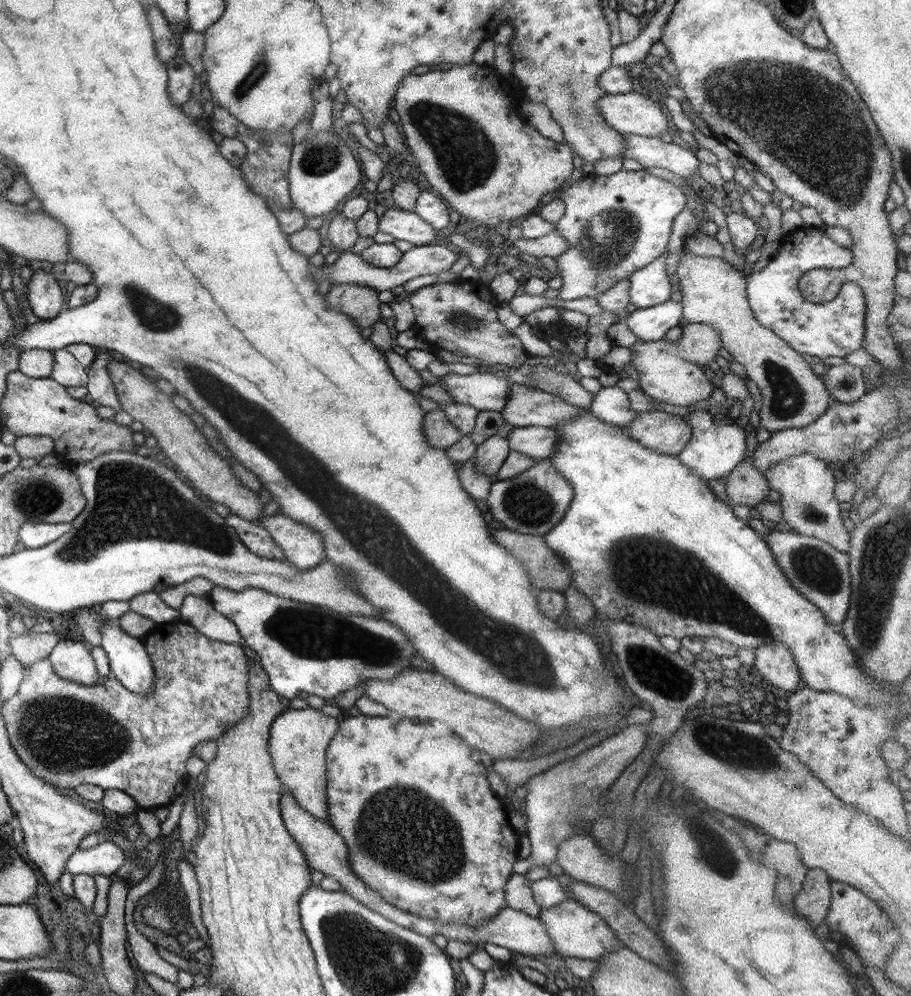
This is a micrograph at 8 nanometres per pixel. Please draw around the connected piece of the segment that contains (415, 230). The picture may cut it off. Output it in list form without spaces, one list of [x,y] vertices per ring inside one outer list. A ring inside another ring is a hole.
[[[398,209],[388,210],[379,218],[379,232],[389,234],[396,240],[405,240],[412,246],[427,245],[435,238],[436,230],[424,222],[415,212]]]

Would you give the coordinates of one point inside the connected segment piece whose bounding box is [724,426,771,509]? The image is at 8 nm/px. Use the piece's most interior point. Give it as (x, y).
(745, 485)

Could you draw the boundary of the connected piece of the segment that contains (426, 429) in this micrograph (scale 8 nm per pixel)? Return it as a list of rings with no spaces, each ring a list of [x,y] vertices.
[[[440,409],[428,411],[423,416],[423,435],[432,448],[447,449],[462,438],[462,434]]]

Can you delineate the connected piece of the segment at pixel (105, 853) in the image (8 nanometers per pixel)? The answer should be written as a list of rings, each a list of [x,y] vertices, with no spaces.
[[[101,839],[95,847],[78,849],[66,863],[68,872],[75,874],[103,874],[110,876],[120,866],[124,866],[127,856],[125,852],[110,840]]]

